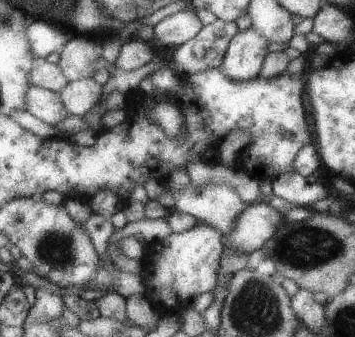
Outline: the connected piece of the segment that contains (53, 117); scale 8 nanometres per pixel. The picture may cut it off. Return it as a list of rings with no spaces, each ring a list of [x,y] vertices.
[[[31,86],[25,92],[25,99],[26,111],[50,126],[55,126],[70,115],[57,92]]]

